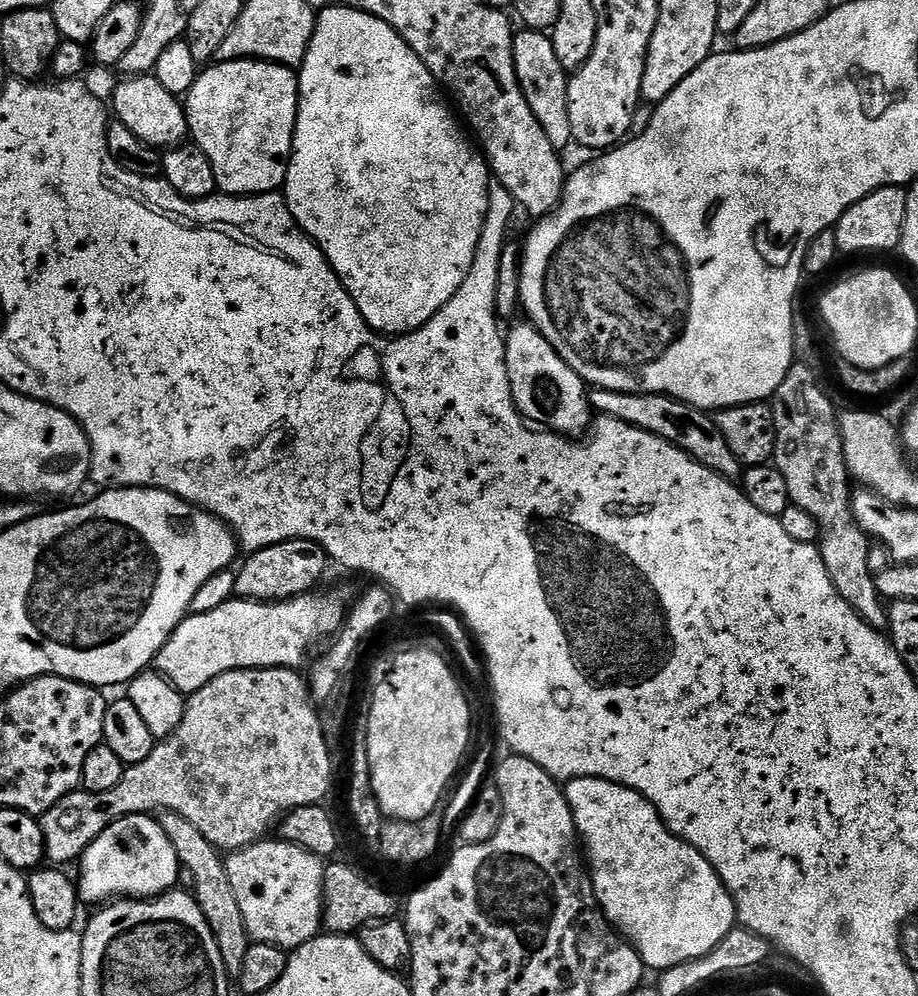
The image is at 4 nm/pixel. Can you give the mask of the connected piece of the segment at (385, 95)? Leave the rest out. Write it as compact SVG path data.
M325 7L317 15L316 29L304 63L298 69L298 79L300 109L296 115L292 157L282 189L290 214L296 219L296 225L303 230L304 235L320 247L320 253L335 270L336 277L344 283L345 290L350 298L354 298L362 318L372 329L390 337L417 332L422 325L430 322L430 318L434 318L434 314L438 314L438 310L442 310L442 306L446 306L446 302L450 302L450 298L454 298L454 294L458 294L458 286L466 282L474 266L474 254L478 250L478 238L482 238L482 222L486 222L488 209L490 169L487 159L481 155L471 139L468 141L464 137L465 129L457 113L452 113L442 101L436 100L438 85L422 58L418 58L418 54L414 54L408 43L389 24L382 22L382 18L371 16L357 8Z

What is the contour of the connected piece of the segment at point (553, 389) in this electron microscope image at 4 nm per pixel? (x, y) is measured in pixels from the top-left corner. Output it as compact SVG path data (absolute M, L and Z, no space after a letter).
M530 322L523 323L513 323L511 325L513 328L507 329L504 341L506 374L510 378L512 401L516 403L517 410L520 411L525 421L531 422L541 429L558 432L561 436L576 438L579 437L579 432L587 433L594 420L594 413L588 403L589 389L580 376L574 374L574 370L570 370L568 363L554 350L554 346L550 346L550 342L546 342L544 335Z

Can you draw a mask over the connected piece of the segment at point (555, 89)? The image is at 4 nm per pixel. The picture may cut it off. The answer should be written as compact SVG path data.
M520 30L513 35L514 70L518 74L518 86L522 90L522 98L526 98L526 106L530 106L534 118L538 118L538 126L546 133L550 146L564 150L567 144L573 143L570 130L570 102L568 101L569 73L562 70L557 56L554 55L554 42L548 32Z

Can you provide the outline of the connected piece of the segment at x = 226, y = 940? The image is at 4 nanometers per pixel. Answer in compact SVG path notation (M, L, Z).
M161 811L158 819L162 830L166 830L181 865L188 868L194 876L192 893L196 897L196 901L199 902L211 933L214 934L224 969L226 969L229 977L239 977L243 959L246 958L246 950L249 949L252 940L246 930L245 919L242 916L242 910L239 909L238 898L234 895L234 888L230 883L229 875L226 874L221 853L213 844L206 842L206 838L202 838L198 826L186 822L186 818L182 818L182 814Z

